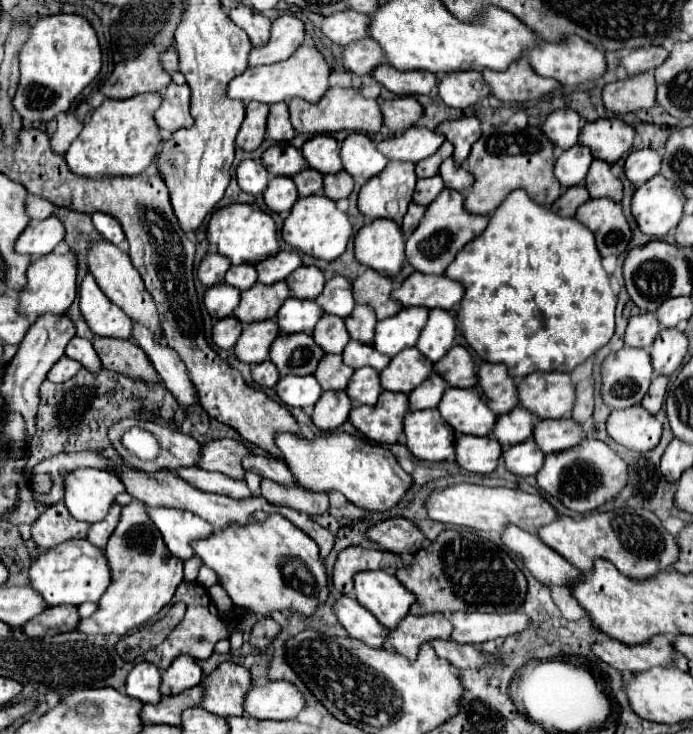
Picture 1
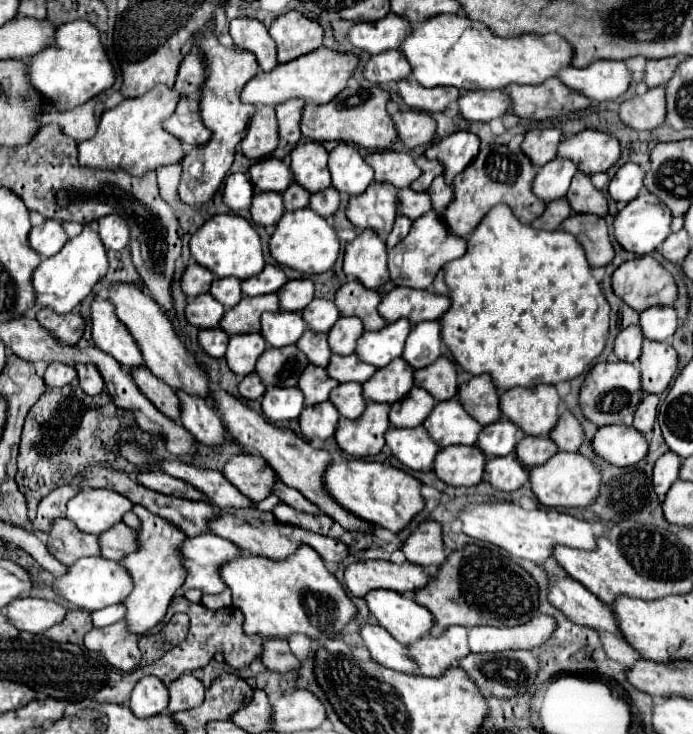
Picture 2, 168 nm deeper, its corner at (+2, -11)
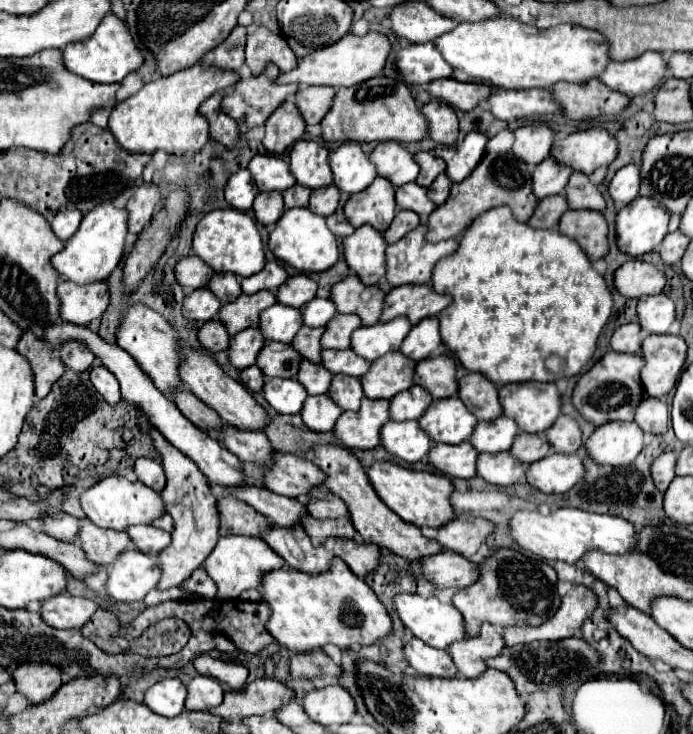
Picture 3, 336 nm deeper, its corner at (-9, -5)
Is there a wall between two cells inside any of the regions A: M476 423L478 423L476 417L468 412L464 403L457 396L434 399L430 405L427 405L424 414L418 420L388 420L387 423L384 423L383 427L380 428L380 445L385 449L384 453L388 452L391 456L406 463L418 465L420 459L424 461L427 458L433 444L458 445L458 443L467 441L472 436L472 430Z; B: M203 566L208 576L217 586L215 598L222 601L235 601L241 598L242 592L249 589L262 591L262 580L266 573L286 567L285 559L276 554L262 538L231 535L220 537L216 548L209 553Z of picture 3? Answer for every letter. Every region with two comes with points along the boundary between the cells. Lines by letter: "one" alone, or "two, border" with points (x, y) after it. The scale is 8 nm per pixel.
A: two, border (417, 420), (419, 428), (433, 443)
B: one

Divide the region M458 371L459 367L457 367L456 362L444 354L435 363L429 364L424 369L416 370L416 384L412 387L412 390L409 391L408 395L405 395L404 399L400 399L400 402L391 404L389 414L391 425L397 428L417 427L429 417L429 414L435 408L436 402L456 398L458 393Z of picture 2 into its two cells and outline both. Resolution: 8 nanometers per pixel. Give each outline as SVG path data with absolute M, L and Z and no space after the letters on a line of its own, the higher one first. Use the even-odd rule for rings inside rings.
M443 354L435 363L415 371L415 385L429 391L436 402L448 401L457 396L458 371L456 362Z
M414 385L404 399L391 404L390 423L397 428L417 427L429 417L435 404L436 399L429 391Z

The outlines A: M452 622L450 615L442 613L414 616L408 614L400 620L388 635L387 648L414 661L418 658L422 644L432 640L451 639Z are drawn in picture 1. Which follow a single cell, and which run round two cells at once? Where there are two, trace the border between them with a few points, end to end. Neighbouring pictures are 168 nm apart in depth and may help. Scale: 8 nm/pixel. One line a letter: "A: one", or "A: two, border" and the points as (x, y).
A: one

